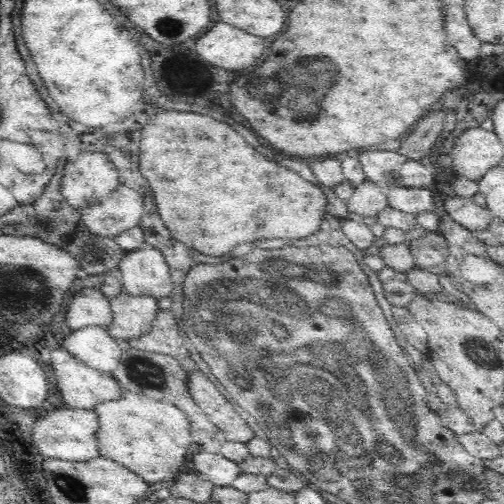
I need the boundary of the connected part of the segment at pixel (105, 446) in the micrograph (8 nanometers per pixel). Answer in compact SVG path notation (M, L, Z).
M124 392L120 400L102 402L94 406L93 410L100 418L97 438L99 456L130 468L148 484L168 480L186 462L190 448L190 422L180 408L174 408L174 404L156 402L146 398L144 394Z

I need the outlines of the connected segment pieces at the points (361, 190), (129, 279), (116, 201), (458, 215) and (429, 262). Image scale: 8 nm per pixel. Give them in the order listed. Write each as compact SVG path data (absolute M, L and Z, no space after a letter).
M364 181L355 188L351 198L347 200L349 212L356 212L363 217L376 217L379 212L389 206L388 197L384 191L376 183Z
M150 246L134 249L120 259L119 266L116 274L126 294L155 299L172 294L171 275L160 250Z
M120 184L100 204L82 208L82 222L98 236L117 237L124 230L140 225L146 208L139 192Z
M446 197L445 210L458 224L470 231L486 228L492 216L491 211L476 204L473 197Z
M427 232L422 237L408 242L415 266L434 276L445 273L449 246L439 232Z

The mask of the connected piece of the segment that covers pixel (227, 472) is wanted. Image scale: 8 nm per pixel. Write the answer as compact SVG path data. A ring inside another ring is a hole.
M200 452L194 455L196 470L214 485L231 485L242 474L240 466L220 454Z

